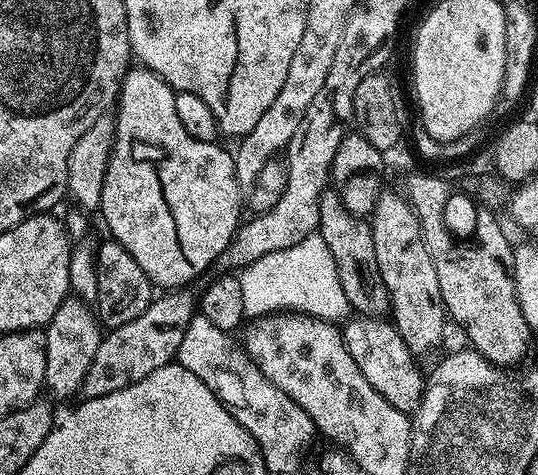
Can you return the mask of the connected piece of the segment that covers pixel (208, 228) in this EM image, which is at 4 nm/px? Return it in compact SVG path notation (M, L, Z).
M130 68L126 70L125 77L121 80L121 92L117 96L115 103L115 121L113 124L113 148L109 151L109 163L105 169L105 179L103 180L103 196L99 214L105 217L105 222L109 225L112 241L118 242L131 256L135 256L135 264L143 268L143 272L149 277L154 287L169 286L165 288L185 288L193 282L216 258L220 259L225 250L233 241L234 235L238 231L239 220L237 217L243 210L243 187L237 183L235 176L234 155L225 150L220 150L217 142L204 142L195 140L187 128L183 128L183 123L179 120L179 115L175 112L175 91L173 87L168 86L160 76L153 70L144 68Z

